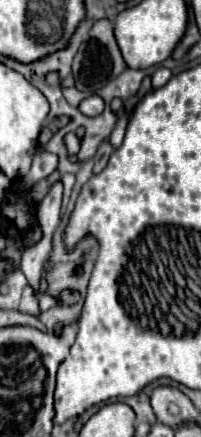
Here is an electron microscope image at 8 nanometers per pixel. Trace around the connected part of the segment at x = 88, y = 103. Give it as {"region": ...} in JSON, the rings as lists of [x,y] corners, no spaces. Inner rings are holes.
{"region":[[[97,94],[85,98],[79,106],[80,111],[87,116],[97,116],[103,112],[105,103]]]}

